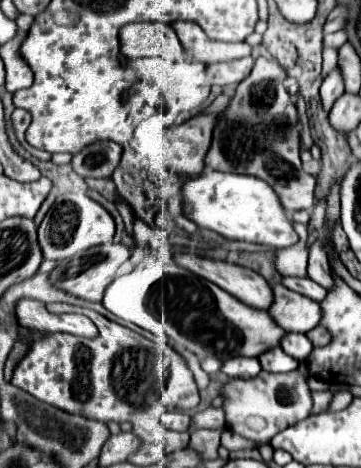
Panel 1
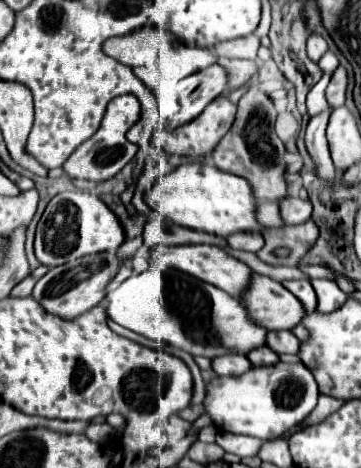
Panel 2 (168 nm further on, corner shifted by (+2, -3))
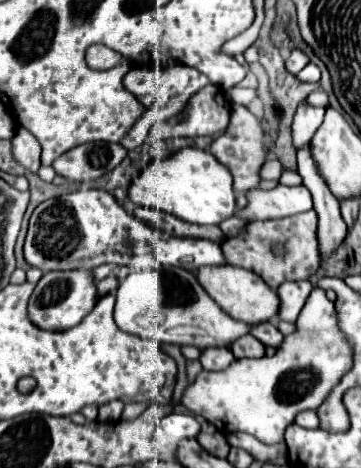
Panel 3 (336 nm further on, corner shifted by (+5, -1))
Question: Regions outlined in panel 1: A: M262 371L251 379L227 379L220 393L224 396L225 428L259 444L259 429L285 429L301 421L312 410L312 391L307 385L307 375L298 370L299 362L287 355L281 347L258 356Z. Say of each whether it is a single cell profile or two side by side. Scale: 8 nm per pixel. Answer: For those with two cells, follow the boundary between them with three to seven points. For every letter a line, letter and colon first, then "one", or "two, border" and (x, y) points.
A: two, border (262, 370), (264, 369), (269, 372), (297, 370)

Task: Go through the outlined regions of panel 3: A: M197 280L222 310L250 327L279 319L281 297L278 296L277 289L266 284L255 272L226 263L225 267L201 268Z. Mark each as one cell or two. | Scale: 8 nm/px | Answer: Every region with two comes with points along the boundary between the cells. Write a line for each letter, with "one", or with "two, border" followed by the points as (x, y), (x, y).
A: one

